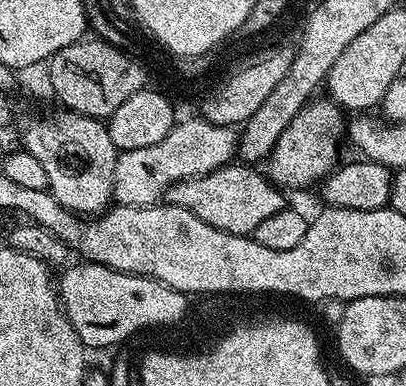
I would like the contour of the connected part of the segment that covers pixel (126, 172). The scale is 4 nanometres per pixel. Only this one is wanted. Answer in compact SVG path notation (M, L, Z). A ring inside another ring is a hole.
M204 119L178 120L173 130L151 147L135 147L117 154L113 201L118 205L147 207L158 204L175 183L199 175L207 175L230 164L238 156L238 130L227 125L216 125Z

